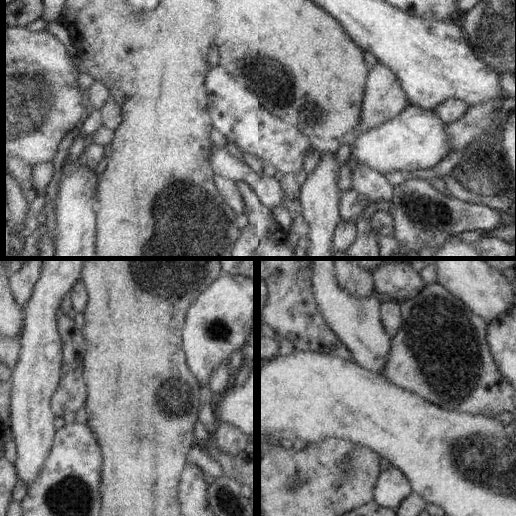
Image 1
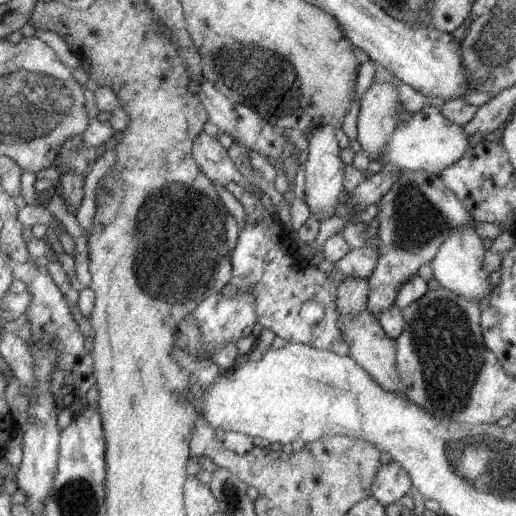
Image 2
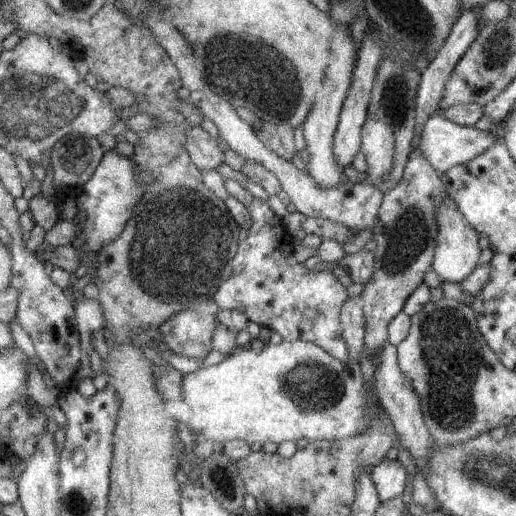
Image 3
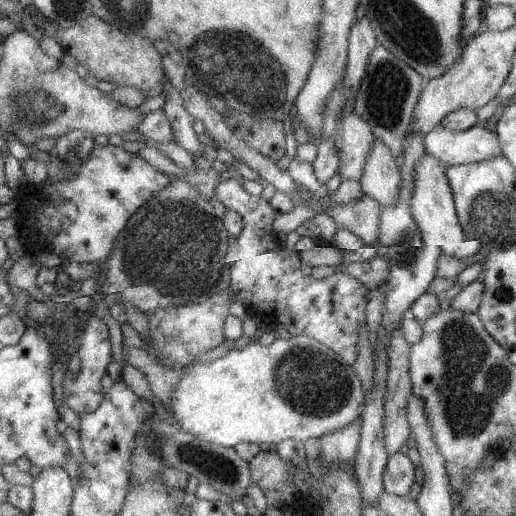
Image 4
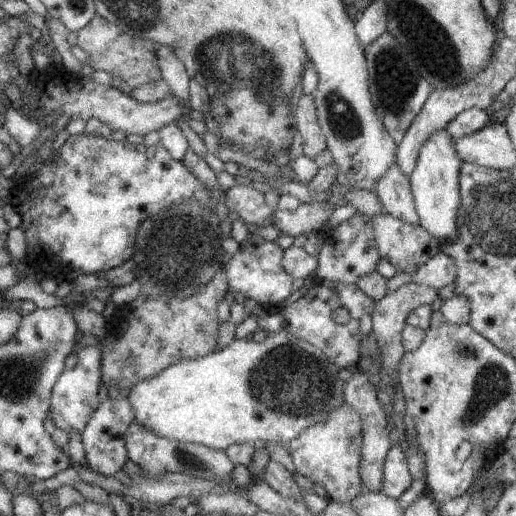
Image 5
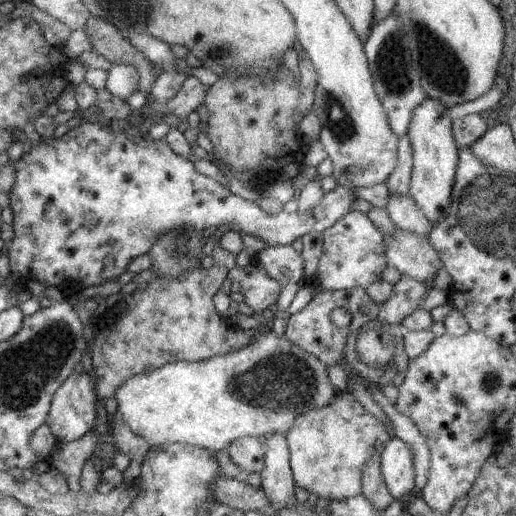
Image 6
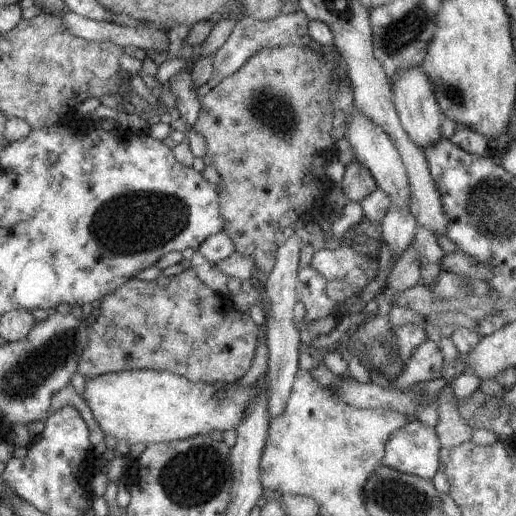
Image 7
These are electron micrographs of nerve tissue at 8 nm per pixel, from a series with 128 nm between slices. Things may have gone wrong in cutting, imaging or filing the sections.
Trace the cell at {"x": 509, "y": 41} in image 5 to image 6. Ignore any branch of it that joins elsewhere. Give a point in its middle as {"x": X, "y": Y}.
{"x": 398, "y": 183}

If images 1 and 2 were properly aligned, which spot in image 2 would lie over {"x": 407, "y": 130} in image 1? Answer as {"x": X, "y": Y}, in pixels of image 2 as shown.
{"x": 408, "y": 132}

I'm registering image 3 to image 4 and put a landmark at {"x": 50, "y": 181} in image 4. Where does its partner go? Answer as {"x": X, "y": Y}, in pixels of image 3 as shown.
{"x": 58, "y": 180}

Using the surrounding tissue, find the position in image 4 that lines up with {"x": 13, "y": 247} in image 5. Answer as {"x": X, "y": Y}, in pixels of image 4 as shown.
{"x": 5, "y": 248}

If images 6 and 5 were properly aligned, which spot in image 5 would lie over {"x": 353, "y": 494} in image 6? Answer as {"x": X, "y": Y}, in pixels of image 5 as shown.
{"x": 353, "y": 494}

